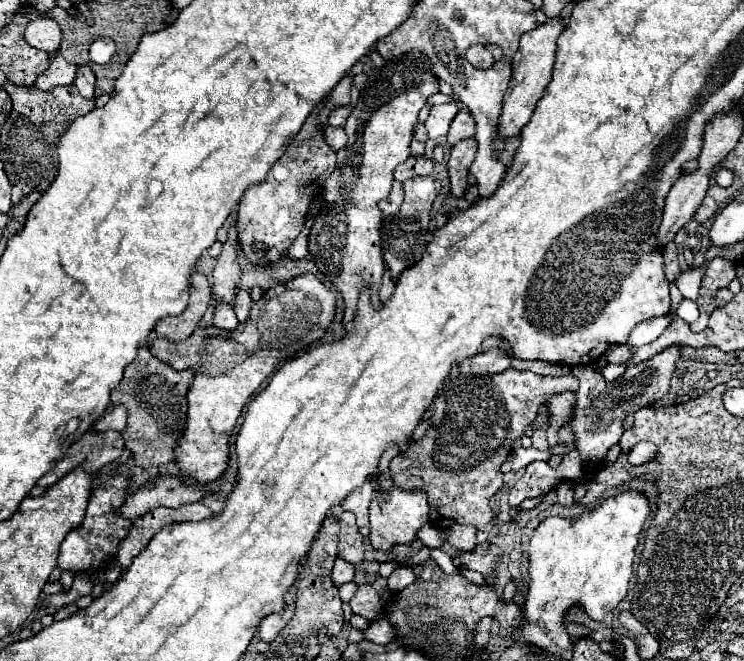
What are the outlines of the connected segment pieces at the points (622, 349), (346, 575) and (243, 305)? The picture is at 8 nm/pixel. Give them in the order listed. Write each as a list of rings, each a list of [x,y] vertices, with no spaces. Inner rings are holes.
[[[612,345],[609,351],[605,353],[605,357],[609,359],[609,363],[625,363],[631,357],[631,347],[627,345]]]
[[[337,557],[335,565],[333,565],[333,571],[331,571],[333,583],[339,587],[339,585],[343,585],[343,583],[353,581],[353,575],[355,575],[355,565],[351,565],[349,561]]]
[[[239,289],[237,291],[237,297],[235,297],[235,313],[237,313],[237,319],[239,321],[245,321],[249,317],[251,305],[253,305],[253,301],[251,301],[249,293],[243,291],[243,289]]]

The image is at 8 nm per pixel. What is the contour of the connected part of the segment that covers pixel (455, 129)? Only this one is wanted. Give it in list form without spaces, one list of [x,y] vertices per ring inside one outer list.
[[[461,107],[459,113],[455,115],[455,119],[451,121],[451,127],[449,127],[449,135],[447,135],[447,141],[449,145],[455,145],[463,139],[469,139],[475,135],[475,121],[473,121],[473,115],[469,113],[469,109]]]

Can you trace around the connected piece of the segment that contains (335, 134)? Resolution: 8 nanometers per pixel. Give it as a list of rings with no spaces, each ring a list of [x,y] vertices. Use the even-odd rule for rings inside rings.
[[[327,125],[325,127],[325,139],[327,139],[327,145],[333,151],[339,151],[347,143],[347,135],[345,135],[343,127],[331,127],[331,125]]]

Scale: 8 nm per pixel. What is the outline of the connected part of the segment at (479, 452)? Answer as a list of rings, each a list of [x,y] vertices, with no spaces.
[[[513,367],[497,375],[471,377],[451,371],[435,397],[431,425],[423,439],[415,443],[419,449],[407,449],[393,457],[391,479],[405,491],[423,489],[429,495],[433,525],[445,530],[455,523],[465,523],[481,529],[493,519],[489,499],[503,485],[499,469],[513,449],[513,441],[523,435],[525,427],[551,397],[565,391],[575,393],[577,389],[579,381],[573,375],[541,377]]]

